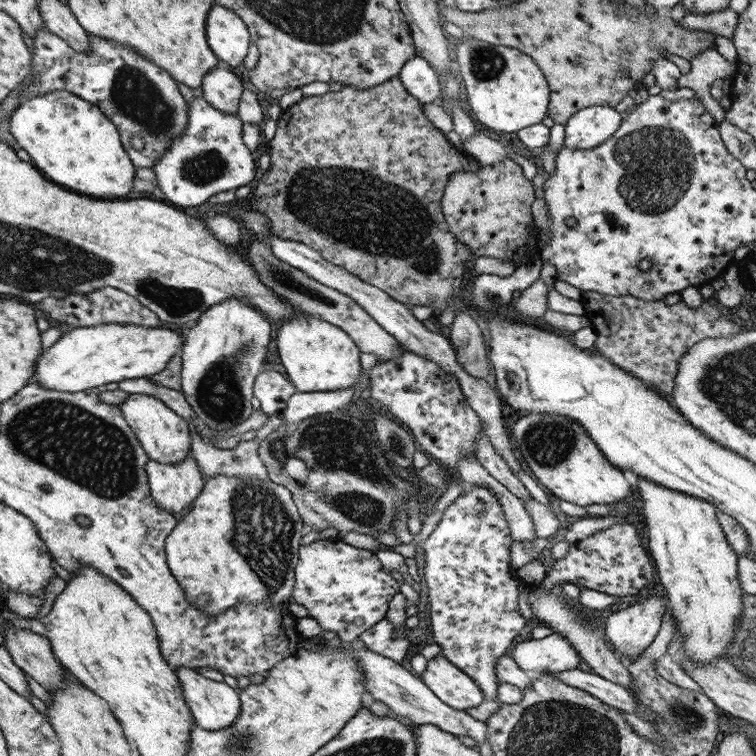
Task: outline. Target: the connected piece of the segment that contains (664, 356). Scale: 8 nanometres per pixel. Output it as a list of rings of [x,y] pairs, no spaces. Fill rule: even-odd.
[[[582,291],[581,301],[584,308],[583,315],[589,319],[590,327],[596,334],[591,349],[598,352],[603,358],[610,360],[611,364],[638,378],[644,384],[649,384],[651,389],[667,399],[671,398],[673,392],[675,372],[678,371],[678,360],[688,351],[688,348],[704,338],[735,336],[746,328],[737,322],[725,320],[719,308],[708,300],[702,300],[697,308],[689,308],[681,300],[675,304],[667,305],[663,299],[650,301],[631,295],[616,297],[593,291]]]

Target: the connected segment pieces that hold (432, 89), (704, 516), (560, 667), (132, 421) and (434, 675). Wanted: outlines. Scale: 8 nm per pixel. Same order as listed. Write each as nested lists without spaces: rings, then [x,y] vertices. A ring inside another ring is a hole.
[[[415,55],[409,58],[399,70],[397,78],[403,88],[420,104],[432,103],[443,90],[442,79],[423,58]]]
[[[637,478],[637,494],[641,496],[641,502],[643,502],[641,510],[643,510],[643,520],[645,526],[647,526],[647,550],[653,559],[653,564],[655,564],[655,570],[657,571],[656,573],[659,577],[659,582],[661,583],[661,586],[664,587],[667,600],[670,602],[669,611],[671,611],[672,619],[676,622],[676,636],[674,637],[681,637],[684,640],[680,650],[677,650],[675,657],[687,657],[688,659],[693,659],[694,661],[703,663],[709,663],[710,660],[713,659],[724,658],[724,652],[731,642],[736,622],[739,620],[740,612],[742,611],[742,602],[740,598],[743,596],[743,592],[736,577],[738,555],[731,549],[731,546],[727,544],[721,525],[716,519],[717,509],[713,504],[708,503],[706,500],[689,496],[685,493],[675,492],[675,490],[667,490],[667,488],[663,488],[663,486],[659,486],[659,484],[653,484],[649,482],[649,480],[643,480],[640,478]]]
[[[553,632],[541,639],[529,639],[512,646],[511,658],[531,675],[584,668],[580,656],[564,636]]]
[[[128,393],[117,405],[148,459],[168,465],[180,463],[180,460],[190,455],[191,438],[187,423],[167,408],[161,399],[141,393]]]
[[[441,654],[427,660],[419,678],[433,695],[451,708],[464,711],[483,702],[484,696],[477,684]]]

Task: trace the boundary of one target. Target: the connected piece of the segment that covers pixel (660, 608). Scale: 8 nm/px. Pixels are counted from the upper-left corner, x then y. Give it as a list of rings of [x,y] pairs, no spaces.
[[[640,594],[638,603],[603,619],[604,636],[614,652],[623,656],[640,654],[655,638],[665,607],[661,597]]]

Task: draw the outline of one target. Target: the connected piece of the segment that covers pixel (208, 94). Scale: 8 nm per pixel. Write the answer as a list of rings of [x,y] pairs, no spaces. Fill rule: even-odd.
[[[217,66],[209,69],[199,88],[200,95],[215,109],[239,116],[238,104],[243,86],[229,68]]]

